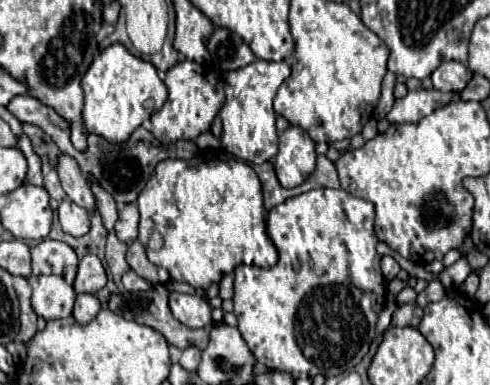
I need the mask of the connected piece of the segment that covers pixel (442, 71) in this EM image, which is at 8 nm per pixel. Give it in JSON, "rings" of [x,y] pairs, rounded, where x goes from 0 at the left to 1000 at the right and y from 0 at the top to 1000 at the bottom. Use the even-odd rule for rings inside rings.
{"rings":[[[908,158],[880,195],[884,226],[896,236],[908,236],[908,242],[920,242],[920,236],[941,242],[953,226],[953,216],[961,210],[961,200],[965,195],[961,195],[957,174],[941,158]]]}

